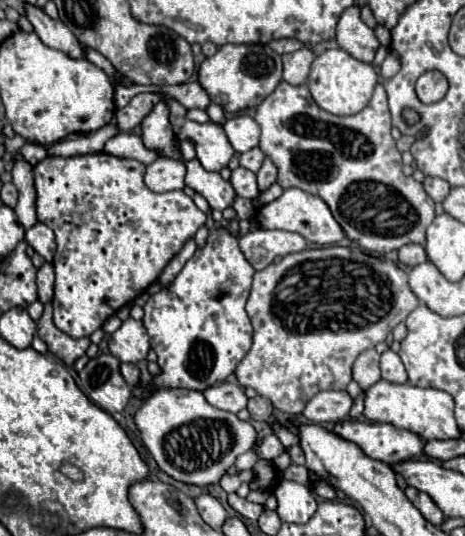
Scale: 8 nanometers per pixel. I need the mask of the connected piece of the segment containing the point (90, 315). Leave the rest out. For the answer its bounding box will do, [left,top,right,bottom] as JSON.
[33,152,207,338]

